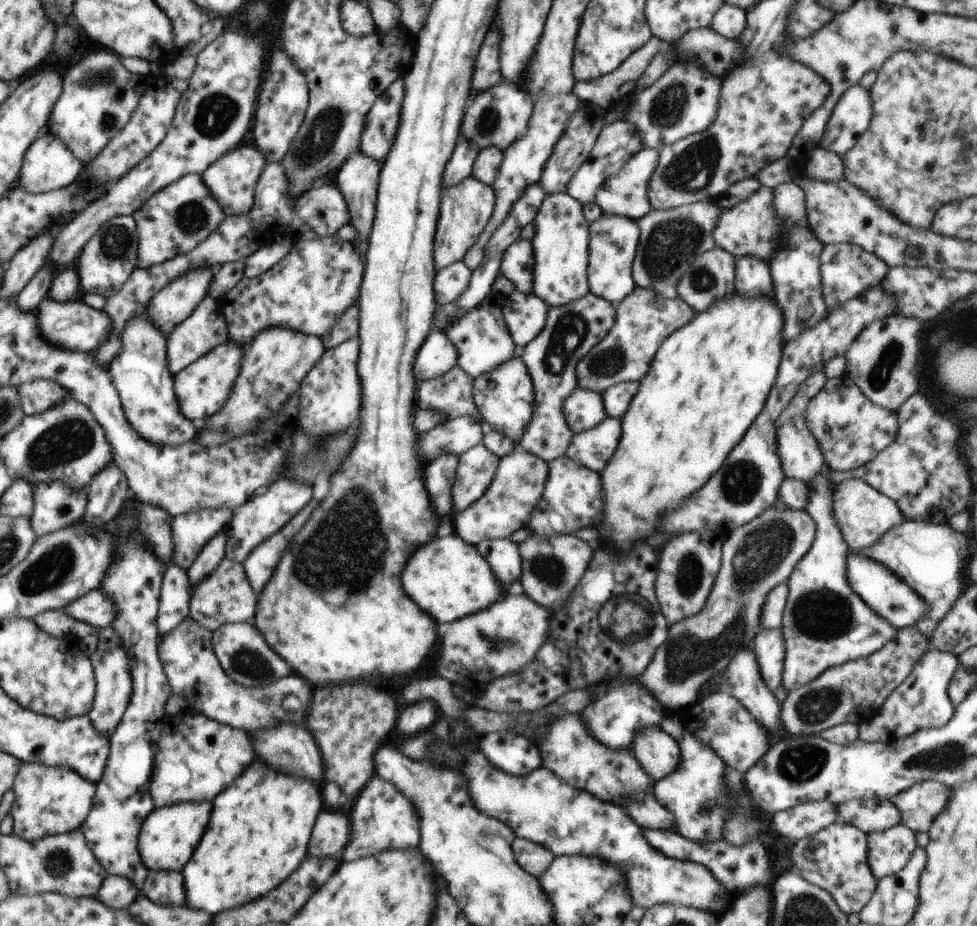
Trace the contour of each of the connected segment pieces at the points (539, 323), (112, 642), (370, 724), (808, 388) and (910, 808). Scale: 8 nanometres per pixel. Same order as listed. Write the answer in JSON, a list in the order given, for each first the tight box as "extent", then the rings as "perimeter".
[{"extent":[503,290,548,349],"perimeter":[[[515,290],[508,295],[503,315],[518,349],[540,334],[547,321],[548,309],[547,304],[533,292],[526,294]]]},{"extent":[90,627,133,735],"perimeter":[[[112,627],[98,628],[98,644],[91,654],[92,666],[96,680],[96,696],[94,696],[94,712],[90,712],[90,721],[101,735],[112,735],[125,713],[131,699],[133,684],[127,649],[123,647],[120,637]]]},{"extent":[306,682,396,798],"perimeter":[[[352,682],[352,684],[344,684],[344,686],[316,688],[312,702],[310,702],[310,712],[308,712],[306,724],[308,724],[314,740],[318,742],[318,748],[320,748],[320,754],[324,760],[324,776],[330,782],[338,782],[346,796],[350,796],[350,798],[356,796],[364,788],[364,784],[372,778],[376,748],[384,742],[390,728],[394,730],[394,722],[396,722],[394,700],[388,698],[388,694],[384,690],[374,688],[370,682]]]},{"extent":[776,371,827,482],"perimeter":[[[822,371],[812,373],[800,385],[798,392],[794,398],[788,403],[788,406],[782,411],[782,414],[777,418],[776,434],[777,434],[777,455],[781,460],[781,467],[787,477],[798,479],[799,481],[807,482],[813,479],[820,471],[826,468],[826,462],[821,451],[818,441],[812,434],[805,412],[808,403],[812,400],[815,394],[820,392],[820,389],[825,386],[827,378]]]},{"extent":[892,781,953,833],"perimeter":[[[922,781],[895,796],[892,802],[901,814],[901,824],[911,828],[915,833],[928,833],[934,819],[947,809],[953,788],[938,781]]]}]

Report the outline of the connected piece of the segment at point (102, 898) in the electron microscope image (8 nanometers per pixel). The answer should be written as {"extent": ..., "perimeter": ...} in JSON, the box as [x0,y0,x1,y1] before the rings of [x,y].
{"extent":[96,875,137,910],"perimeter":[[[108,875],[106,880],[102,881],[96,898],[101,903],[108,904],[110,908],[118,910],[118,908],[127,909],[137,896],[135,886],[126,877]]]}

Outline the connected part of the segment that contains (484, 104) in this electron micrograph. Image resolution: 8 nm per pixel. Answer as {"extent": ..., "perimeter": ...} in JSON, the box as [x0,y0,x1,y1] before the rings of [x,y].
{"extent":[462,82,534,152],"perimeter":[[[500,82],[488,92],[474,98],[472,106],[466,106],[462,120],[462,136],[476,142],[480,150],[496,147],[504,152],[516,139],[523,137],[534,108],[534,98],[516,84]]]}

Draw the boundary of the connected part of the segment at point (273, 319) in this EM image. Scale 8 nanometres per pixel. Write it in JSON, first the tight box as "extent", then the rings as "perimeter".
{"extent":[221,234,364,346],"perimeter":[[[336,234],[316,238],[316,240],[294,242],[290,252],[278,264],[254,280],[246,280],[246,276],[244,276],[224,296],[221,302],[223,308],[221,313],[227,322],[227,340],[239,346],[242,344],[248,346],[256,338],[256,334],[267,329],[268,326],[292,328],[295,332],[321,338],[322,334],[346,312],[346,308],[350,308],[352,302],[358,298],[362,274],[364,274],[362,256],[356,254],[352,244],[340,240]]]}

